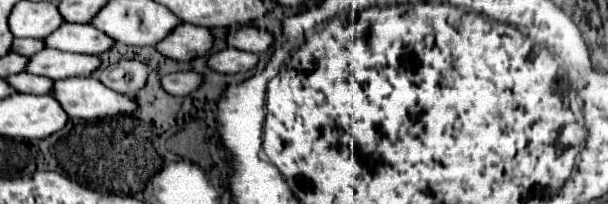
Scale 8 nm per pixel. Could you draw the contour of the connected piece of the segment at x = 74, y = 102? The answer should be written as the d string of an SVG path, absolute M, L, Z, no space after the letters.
M75 76L55 82L55 98L71 118L97 120L117 114L133 114L139 102L131 94L121 94L93 76Z

